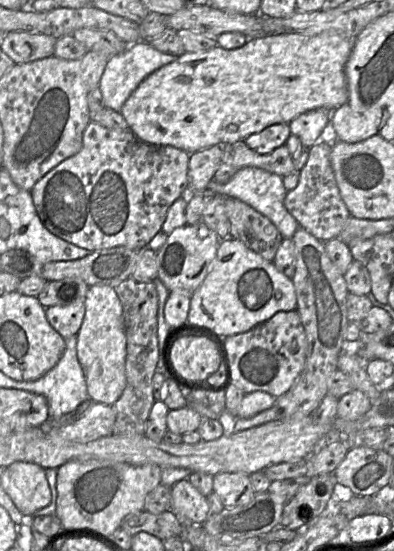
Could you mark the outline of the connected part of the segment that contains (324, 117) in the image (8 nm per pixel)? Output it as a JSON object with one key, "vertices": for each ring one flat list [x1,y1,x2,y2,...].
{"vertices":[[316,109,297,116,289,123,291,134,297,136,304,146,311,148,320,140,325,126,331,121,332,111]]}

